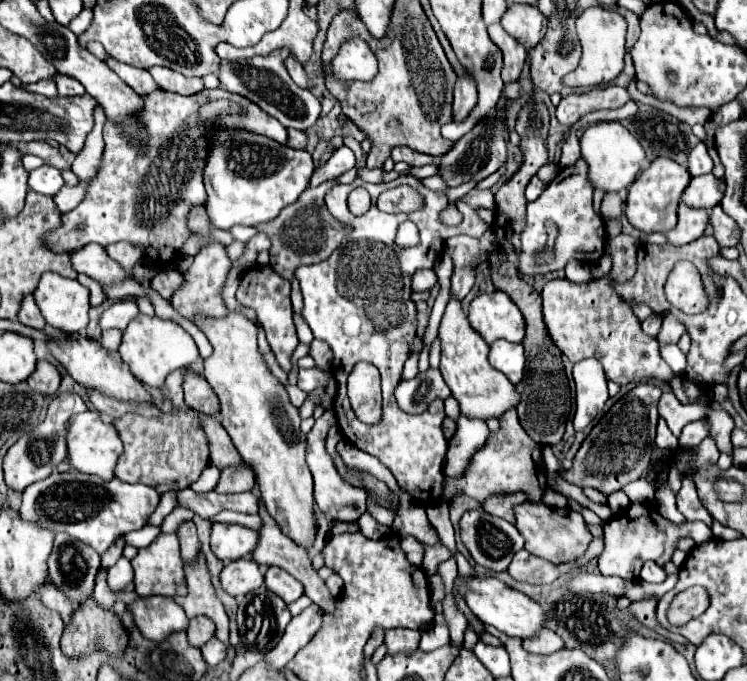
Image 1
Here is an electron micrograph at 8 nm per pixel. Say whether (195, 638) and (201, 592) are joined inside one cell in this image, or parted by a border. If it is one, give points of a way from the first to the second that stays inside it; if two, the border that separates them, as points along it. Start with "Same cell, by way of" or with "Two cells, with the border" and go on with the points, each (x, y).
Two cells, with the border (189, 619), (201, 615), (211, 618), (214, 621), (214, 624), (216, 625), (215, 637)

